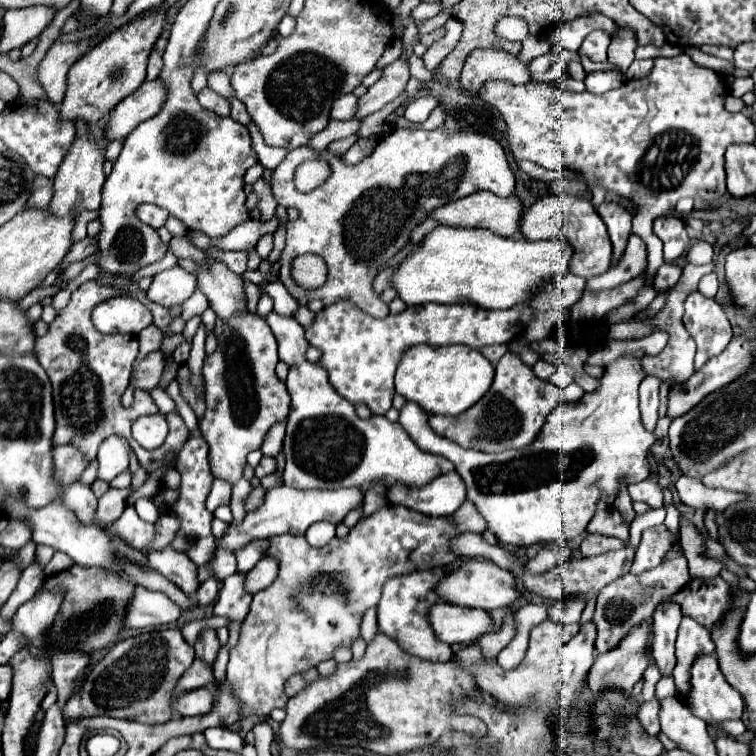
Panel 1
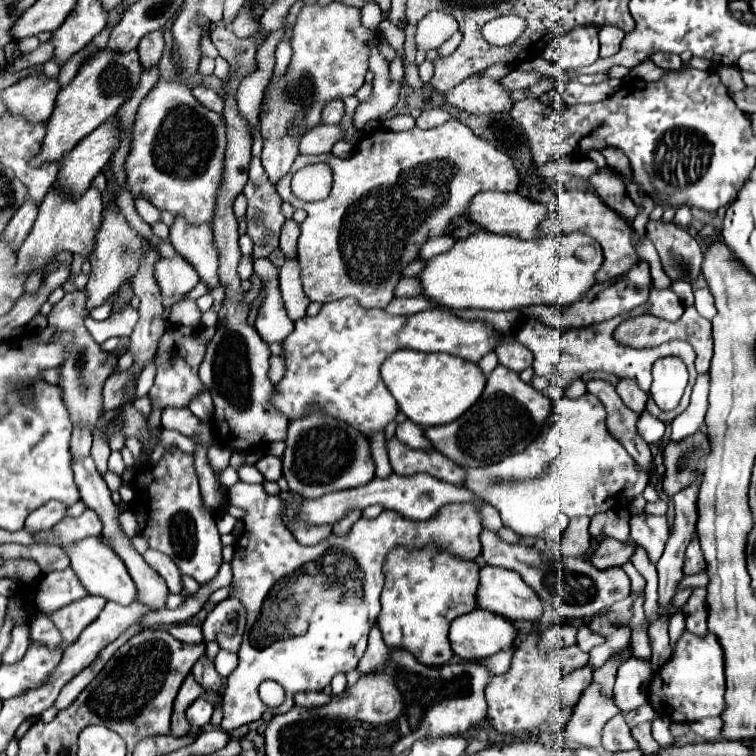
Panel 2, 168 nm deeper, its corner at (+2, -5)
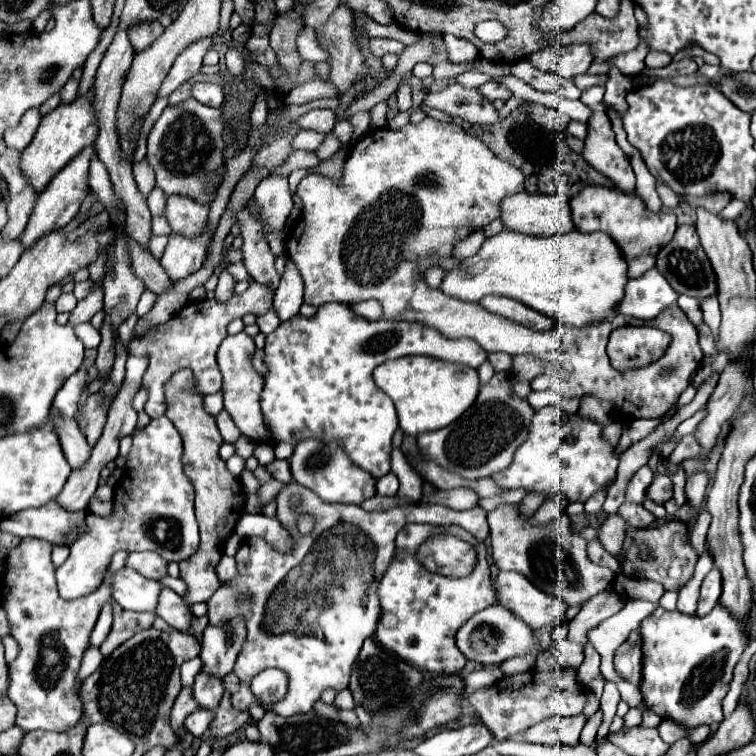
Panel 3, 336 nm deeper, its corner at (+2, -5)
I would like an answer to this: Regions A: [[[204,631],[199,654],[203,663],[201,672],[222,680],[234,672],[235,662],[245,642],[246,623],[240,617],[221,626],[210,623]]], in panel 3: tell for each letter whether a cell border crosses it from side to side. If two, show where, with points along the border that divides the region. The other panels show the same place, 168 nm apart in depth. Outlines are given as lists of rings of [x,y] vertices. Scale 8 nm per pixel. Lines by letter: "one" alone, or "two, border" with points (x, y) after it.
A: one

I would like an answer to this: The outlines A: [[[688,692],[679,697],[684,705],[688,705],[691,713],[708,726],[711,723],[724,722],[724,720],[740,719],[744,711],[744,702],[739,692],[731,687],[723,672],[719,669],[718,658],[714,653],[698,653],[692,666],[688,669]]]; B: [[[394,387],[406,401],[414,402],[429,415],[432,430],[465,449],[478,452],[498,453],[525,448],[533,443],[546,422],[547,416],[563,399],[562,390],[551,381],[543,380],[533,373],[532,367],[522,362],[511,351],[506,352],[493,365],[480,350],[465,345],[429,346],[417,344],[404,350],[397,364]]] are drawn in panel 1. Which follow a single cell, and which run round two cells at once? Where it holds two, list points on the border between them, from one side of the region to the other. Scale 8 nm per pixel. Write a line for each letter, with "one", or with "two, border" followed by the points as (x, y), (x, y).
A: one
B: two, border (494, 365), (493, 378), (487, 391), (468, 408), (456, 415), (429, 415)

